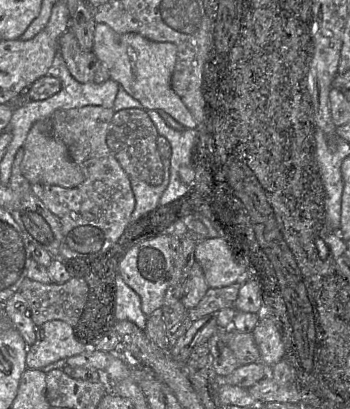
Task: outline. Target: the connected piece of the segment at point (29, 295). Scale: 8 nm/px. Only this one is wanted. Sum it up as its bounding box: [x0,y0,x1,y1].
[19,277,88,328]

